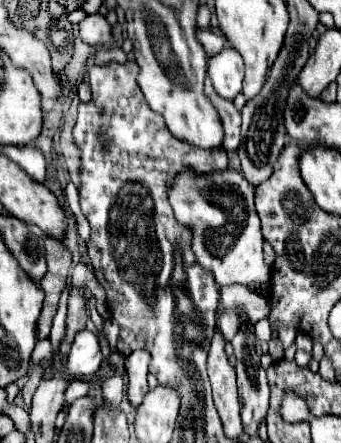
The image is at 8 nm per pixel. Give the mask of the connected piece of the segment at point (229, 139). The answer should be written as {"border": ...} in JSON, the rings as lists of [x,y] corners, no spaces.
{"border":[[[208,75],[204,82],[204,92],[209,97],[209,101],[213,103],[213,107],[217,109],[219,117],[221,117],[221,123],[223,123],[223,129],[225,129],[225,139],[223,139],[223,147],[227,151],[233,151],[239,147],[239,127],[241,127],[241,113],[233,107],[231,101],[227,99],[221,99],[215,90]]]}

